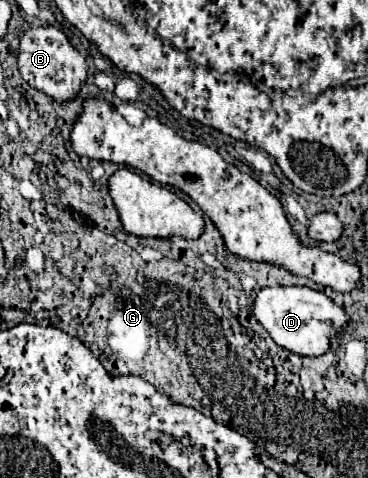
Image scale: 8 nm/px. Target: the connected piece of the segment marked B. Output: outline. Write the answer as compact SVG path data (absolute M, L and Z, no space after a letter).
M38 26L30 28L20 40L20 54L18 54L18 68L22 78L36 90L42 90L52 100L64 104L78 96L80 88L88 76L88 62L86 58L74 50L68 38L54 26Z

